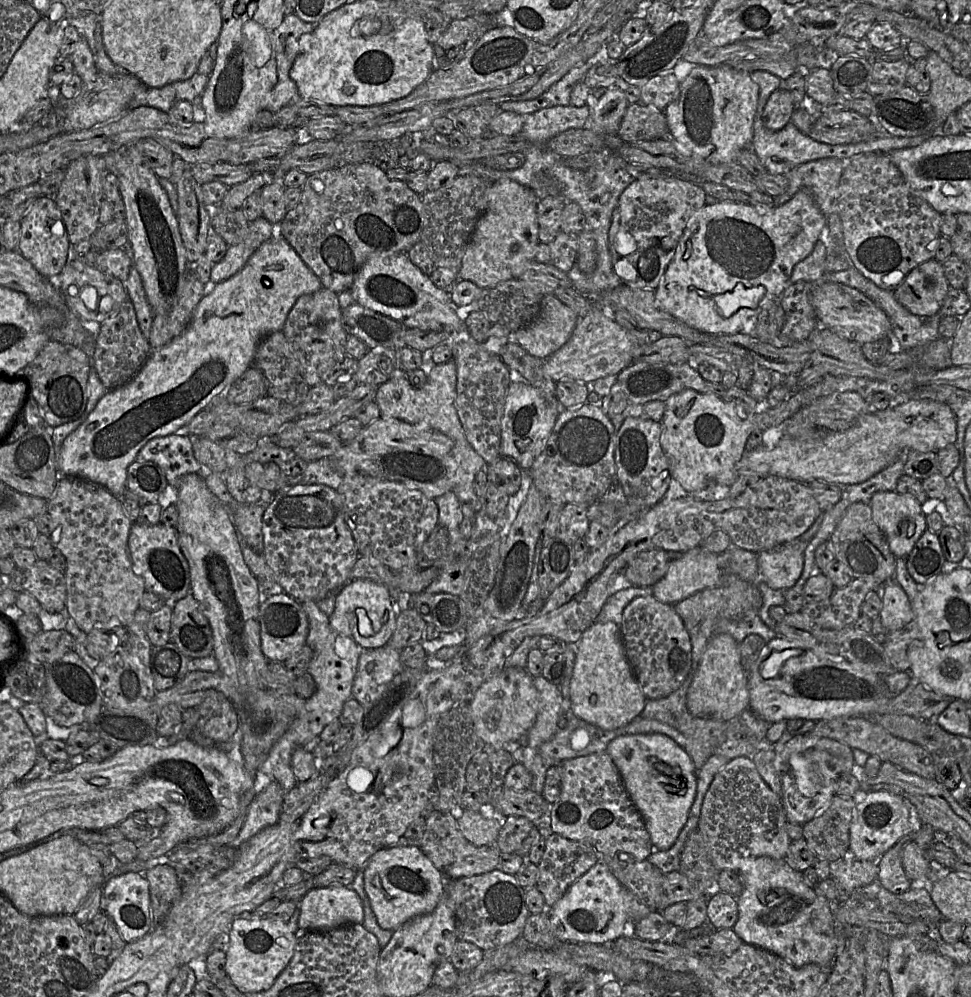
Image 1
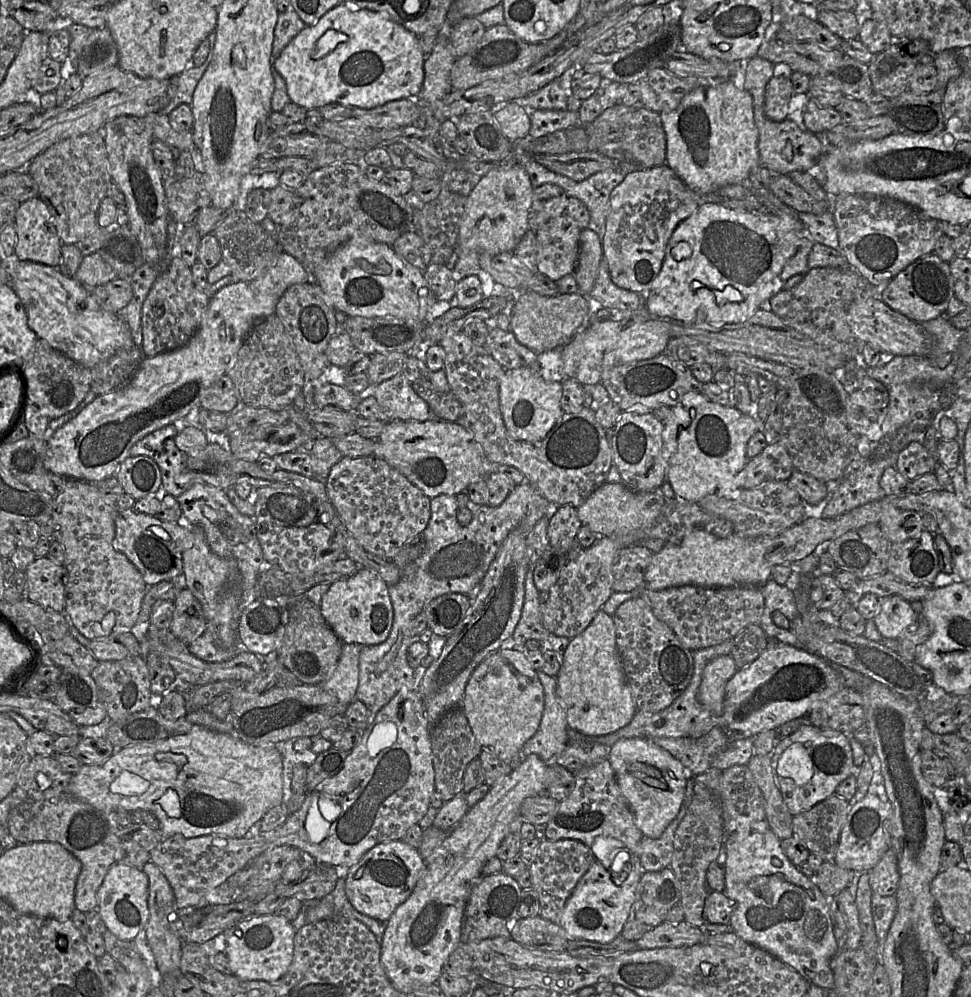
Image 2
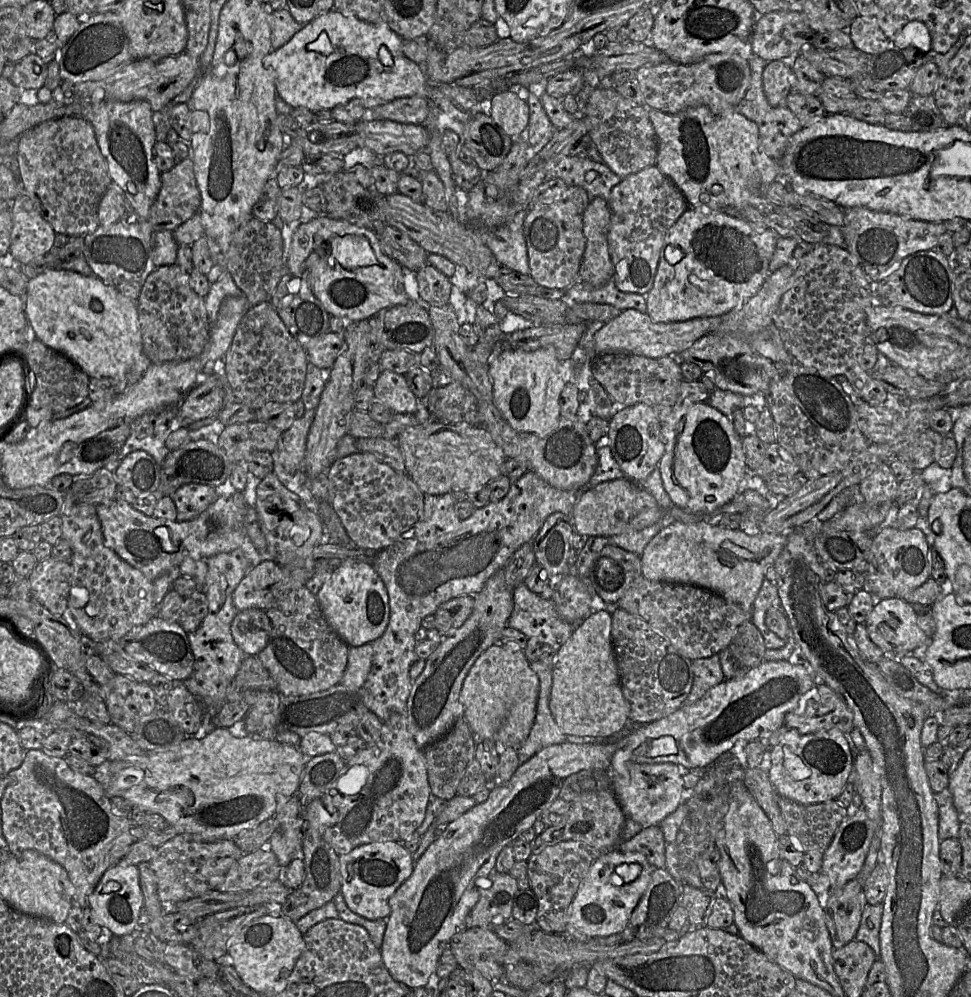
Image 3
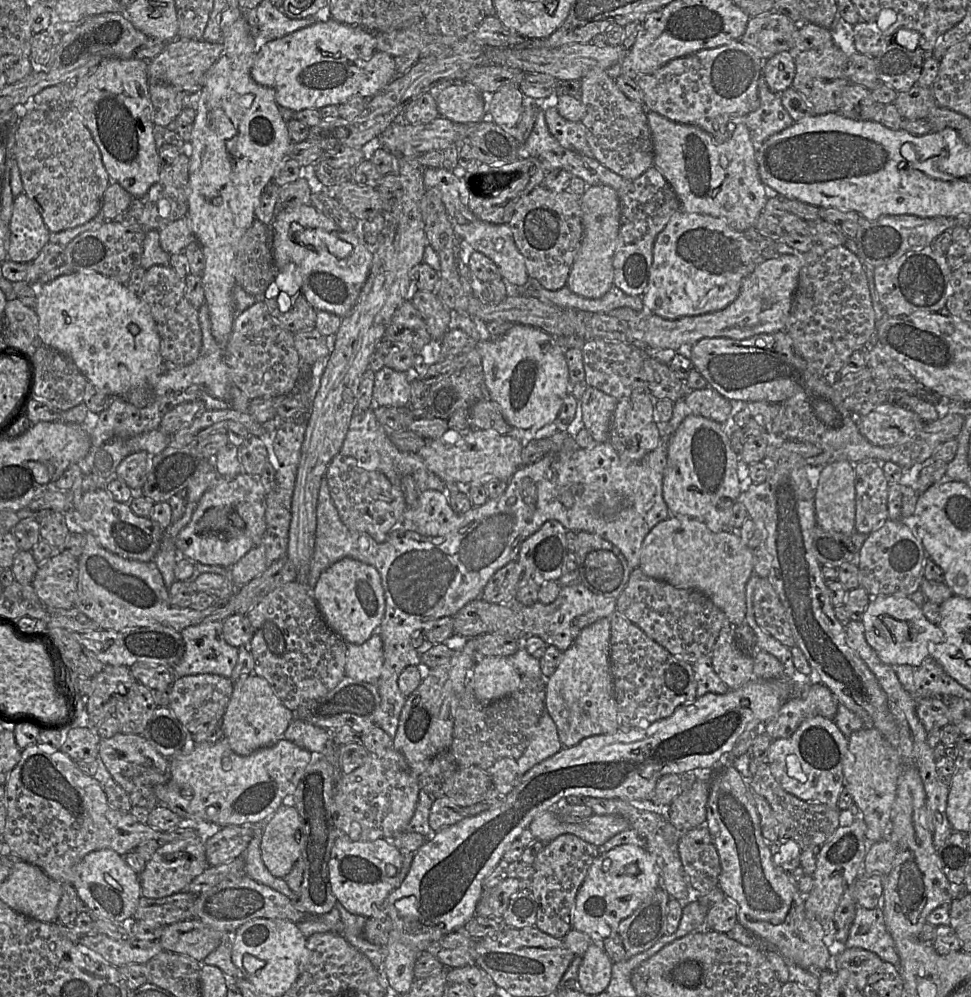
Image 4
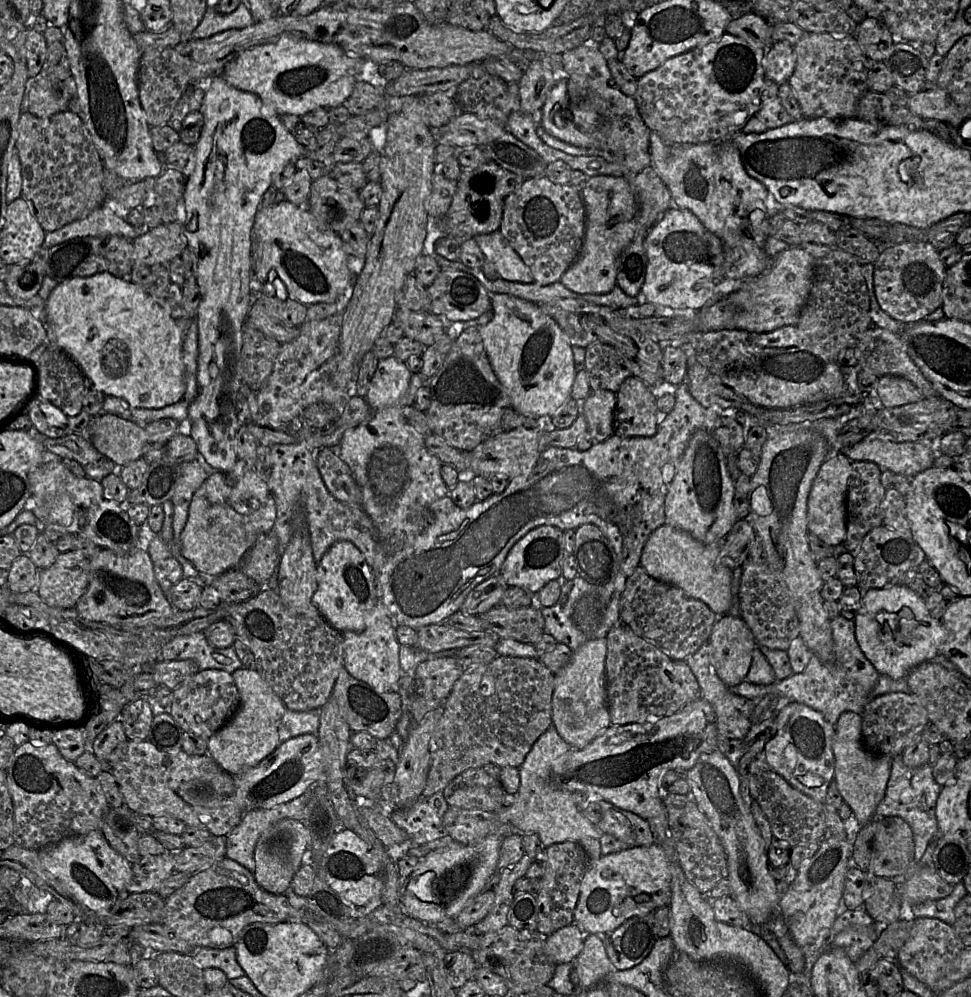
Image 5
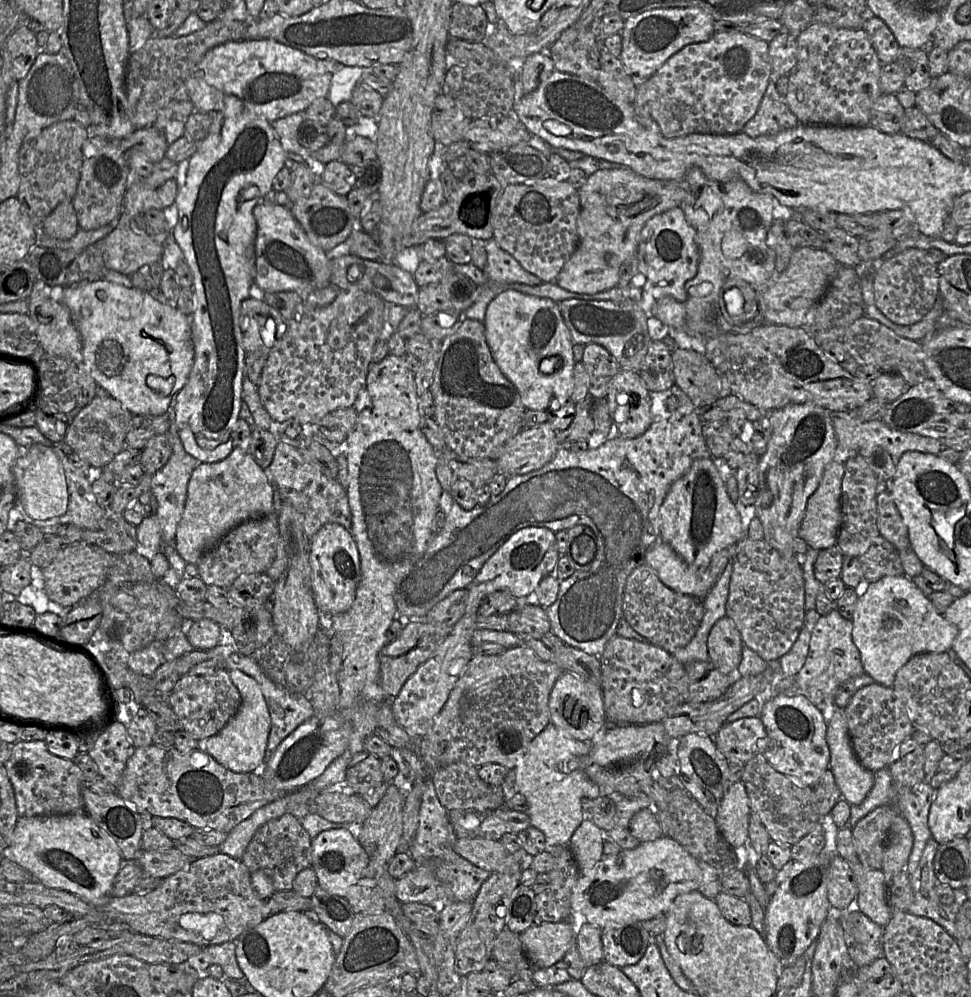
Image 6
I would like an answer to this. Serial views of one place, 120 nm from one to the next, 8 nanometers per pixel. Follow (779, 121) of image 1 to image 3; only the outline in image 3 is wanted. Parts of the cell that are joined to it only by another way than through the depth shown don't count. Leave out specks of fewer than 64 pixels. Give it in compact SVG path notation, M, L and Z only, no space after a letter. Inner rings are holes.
M783 60L767 62L763 71L763 90L772 107L786 104L788 95L794 91L795 73Z

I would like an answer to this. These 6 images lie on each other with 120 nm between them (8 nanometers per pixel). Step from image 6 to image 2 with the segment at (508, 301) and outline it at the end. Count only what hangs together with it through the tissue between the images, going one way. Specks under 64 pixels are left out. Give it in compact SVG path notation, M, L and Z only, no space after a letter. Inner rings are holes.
M520 367L506 370L500 381L499 403L509 436L526 442L543 440L563 414L561 396L561 382L546 381L532 368Z

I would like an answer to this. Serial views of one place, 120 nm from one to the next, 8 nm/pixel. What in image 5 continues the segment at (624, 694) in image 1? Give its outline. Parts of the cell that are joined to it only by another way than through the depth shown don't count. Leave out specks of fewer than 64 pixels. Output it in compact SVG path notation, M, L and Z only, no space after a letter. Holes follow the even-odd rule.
M606 637L587 641L573 651L569 663L555 675L552 723L572 749L585 748L612 725L607 699L606 654Z

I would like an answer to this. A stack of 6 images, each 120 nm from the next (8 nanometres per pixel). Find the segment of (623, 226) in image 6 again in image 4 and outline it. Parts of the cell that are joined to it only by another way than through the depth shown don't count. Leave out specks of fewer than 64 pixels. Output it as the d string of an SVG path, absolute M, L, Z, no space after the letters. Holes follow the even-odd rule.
M606 185L588 186L580 198L582 240L566 286L576 295L589 299L603 297L613 285L613 257L620 228L620 202L616 190Z

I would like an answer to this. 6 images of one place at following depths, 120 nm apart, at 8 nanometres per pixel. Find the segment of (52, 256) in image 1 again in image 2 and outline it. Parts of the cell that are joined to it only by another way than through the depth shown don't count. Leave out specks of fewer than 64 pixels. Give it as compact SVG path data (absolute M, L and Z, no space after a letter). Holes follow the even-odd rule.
M39 197L19 204L14 225L14 255L20 261L31 261L58 268L62 241L57 234L49 208Z

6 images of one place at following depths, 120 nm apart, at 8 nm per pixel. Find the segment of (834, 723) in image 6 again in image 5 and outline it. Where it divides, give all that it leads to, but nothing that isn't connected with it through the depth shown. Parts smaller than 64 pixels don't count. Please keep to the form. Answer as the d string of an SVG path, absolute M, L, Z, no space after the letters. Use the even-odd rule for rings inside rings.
M843 712L835 725L832 743L834 755L834 779L837 789L853 815L861 825L874 819L878 804L883 800L891 772L893 757L874 756L862 743L862 718L860 714Z

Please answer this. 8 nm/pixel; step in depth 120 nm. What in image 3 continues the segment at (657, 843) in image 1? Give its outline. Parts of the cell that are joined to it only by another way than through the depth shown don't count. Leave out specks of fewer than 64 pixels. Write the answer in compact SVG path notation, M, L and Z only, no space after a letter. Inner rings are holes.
M618 749L612 758L609 769L611 787L624 814L638 822L642 828L659 824L679 806L685 795L682 774L684 771L672 763L639 764L630 762L628 753Z

